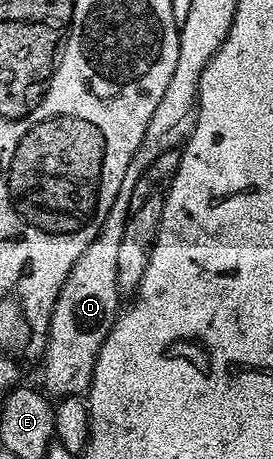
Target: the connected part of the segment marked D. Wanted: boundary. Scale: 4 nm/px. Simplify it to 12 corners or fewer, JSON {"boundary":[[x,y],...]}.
{"boundary":[[231,22],[180,23],[179,61],[115,204],[55,300],[43,355],[54,399],[89,393],[119,313],[134,187],[194,113]]}

